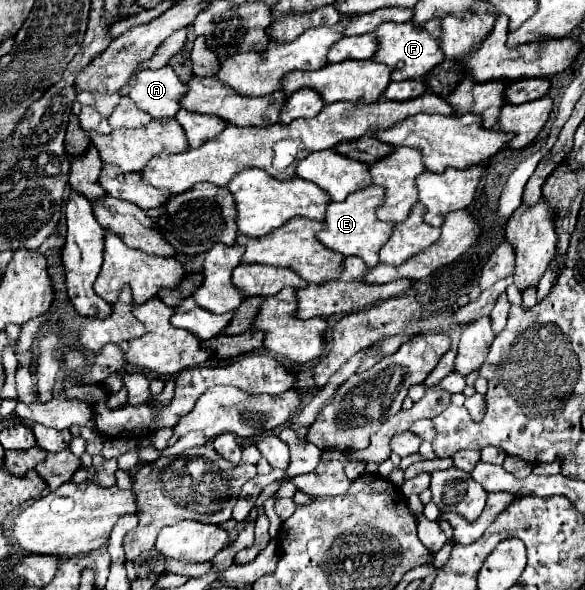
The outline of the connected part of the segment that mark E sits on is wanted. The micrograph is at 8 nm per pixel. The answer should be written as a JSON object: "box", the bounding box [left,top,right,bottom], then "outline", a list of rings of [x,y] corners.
{"box":[316,187,394,267],"outline":[[[366,187],[366,189],[358,189],[356,193],[350,193],[340,203],[330,203],[326,209],[326,221],[324,221],[326,229],[316,233],[316,239],[328,249],[344,257],[356,255],[366,263],[366,267],[374,267],[378,263],[378,251],[388,241],[394,227],[394,223],[382,223],[374,215],[376,207],[382,203],[382,197],[384,197],[384,189]]]}

